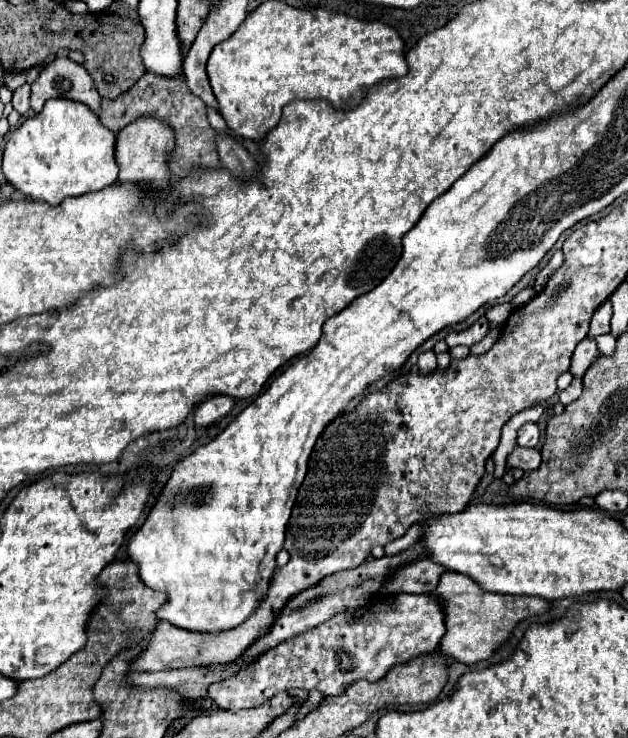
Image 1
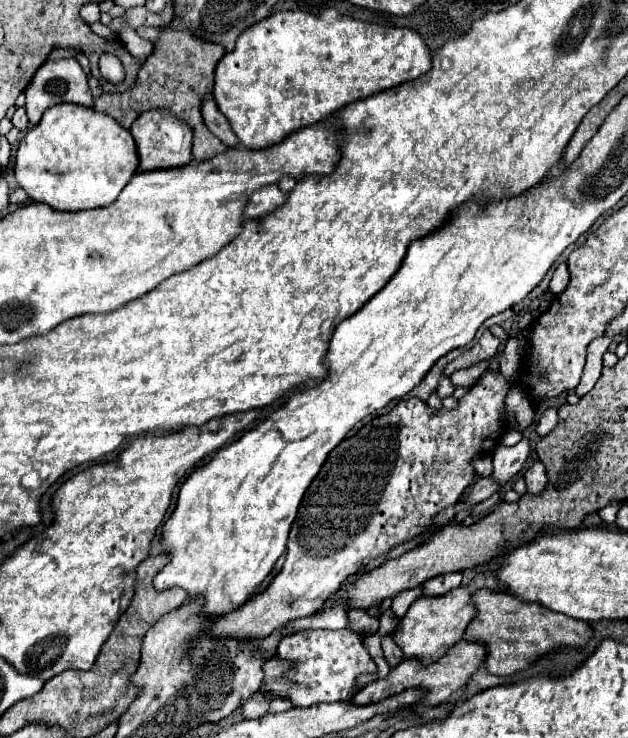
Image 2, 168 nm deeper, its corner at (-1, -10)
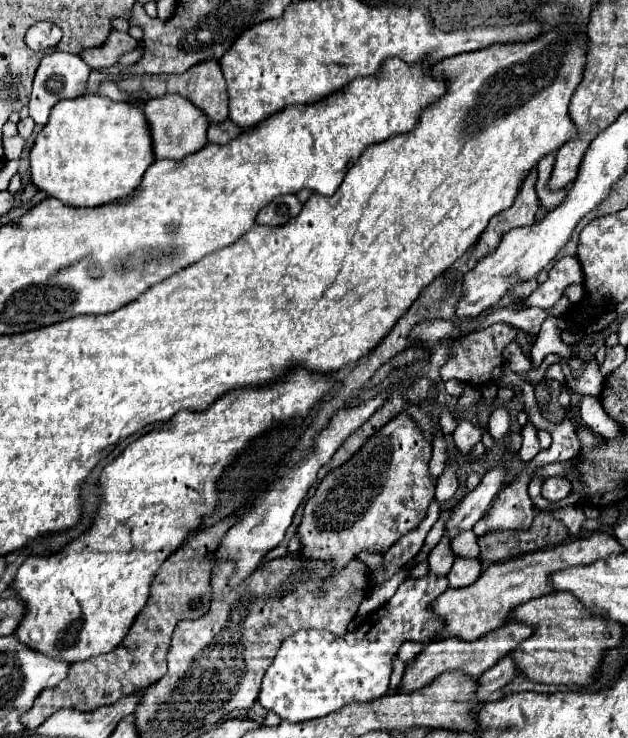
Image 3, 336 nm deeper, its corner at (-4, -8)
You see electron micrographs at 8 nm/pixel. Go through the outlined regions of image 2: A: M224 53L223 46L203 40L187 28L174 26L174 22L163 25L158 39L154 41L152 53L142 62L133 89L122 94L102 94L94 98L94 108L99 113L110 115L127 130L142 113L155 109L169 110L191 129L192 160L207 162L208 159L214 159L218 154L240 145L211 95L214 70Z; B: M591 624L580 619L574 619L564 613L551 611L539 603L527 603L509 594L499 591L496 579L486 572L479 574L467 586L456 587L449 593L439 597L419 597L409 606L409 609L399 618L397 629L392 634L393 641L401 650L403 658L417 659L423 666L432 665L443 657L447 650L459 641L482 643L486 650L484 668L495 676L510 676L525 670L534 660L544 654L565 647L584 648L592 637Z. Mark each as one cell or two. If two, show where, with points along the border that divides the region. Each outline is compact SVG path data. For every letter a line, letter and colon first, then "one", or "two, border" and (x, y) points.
A: two, border (210, 95), (206, 95), (199, 105), (202, 121), (229, 148)
B: two, border (498, 590), (483, 587), (470, 598), (475, 613), (466, 625), (462, 636), (463, 639)

